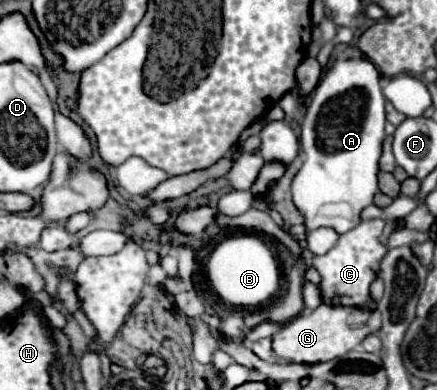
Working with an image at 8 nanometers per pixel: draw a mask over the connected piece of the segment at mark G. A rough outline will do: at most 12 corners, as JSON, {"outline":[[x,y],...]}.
{"outline":[[320,304],[272,336],[280,364],[328,362],[380,328],[378,310]]}

